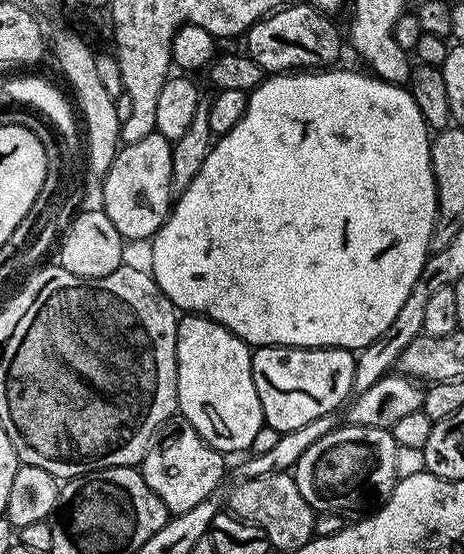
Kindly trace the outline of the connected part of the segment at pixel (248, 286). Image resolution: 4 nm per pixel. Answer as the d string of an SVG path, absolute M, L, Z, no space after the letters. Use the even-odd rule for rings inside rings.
M308 70L303 74L272 74L253 88L246 114L234 130L219 137L208 150L202 170L179 193L168 218L150 241L150 275L177 309L207 316L249 346L286 348L347 348L359 350L374 342L402 310L418 274L422 274L436 232L436 179L432 173L430 129L407 87L388 84L375 75L337 70Z

